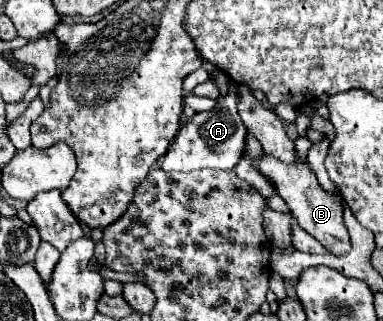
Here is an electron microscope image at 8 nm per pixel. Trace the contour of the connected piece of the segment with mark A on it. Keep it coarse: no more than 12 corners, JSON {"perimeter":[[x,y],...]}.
{"perimeter":[[238,97],[196,113],[158,161],[162,171],[226,171],[246,147]]}

